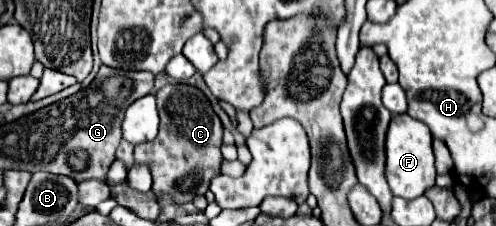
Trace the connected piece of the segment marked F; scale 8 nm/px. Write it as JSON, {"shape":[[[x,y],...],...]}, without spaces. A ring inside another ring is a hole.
{"shape":[[[398,114],[390,120],[390,128],[386,134],[386,178],[392,194],[406,200],[422,196],[436,182],[432,134],[428,126],[408,114]]]}

